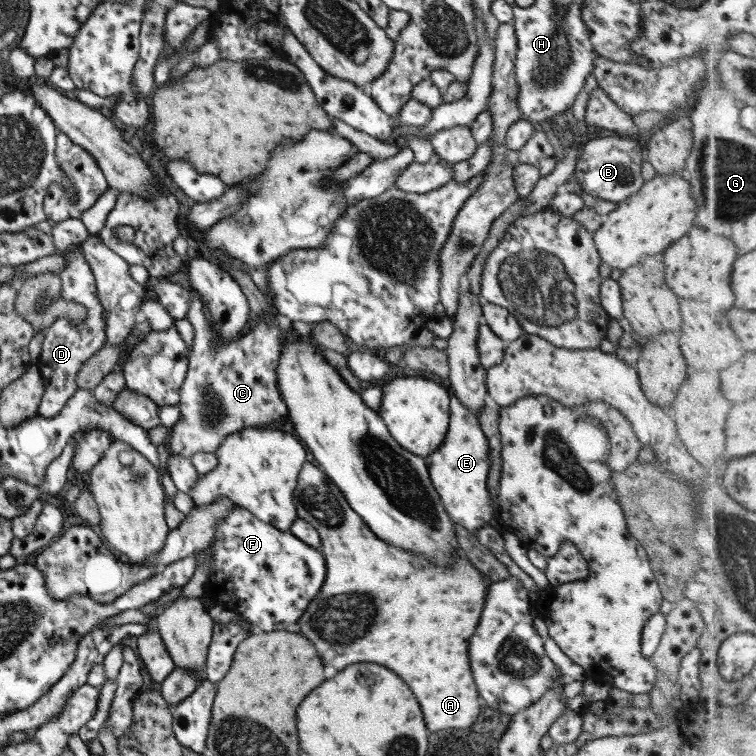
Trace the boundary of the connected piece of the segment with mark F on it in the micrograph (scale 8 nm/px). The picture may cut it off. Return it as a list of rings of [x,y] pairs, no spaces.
[[[231,507],[221,521],[215,521],[213,537],[205,549],[195,551],[195,566],[207,564],[207,577],[203,584],[203,596],[213,605],[229,608],[262,632],[283,630],[285,626],[299,620],[305,607],[315,598],[325,580],[325,560],[319,550],[315,550],[295,538],[288,530],[280,531],[252,516],[243,507]]]

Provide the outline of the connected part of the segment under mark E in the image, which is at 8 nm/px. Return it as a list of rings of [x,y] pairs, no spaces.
[[[453,394],[449,398],[448,412],[448,427],[443,441],[423,459],[431,484],[449,519],[475,534],[493,518],[491,494],[487,490],[487,471],[491,465],[490,448],[476,415],[466,409]]]

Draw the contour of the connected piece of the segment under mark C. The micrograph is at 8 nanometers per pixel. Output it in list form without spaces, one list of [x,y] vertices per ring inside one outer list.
[[[194,290],[188,291],[188,308],[185,314],[187,322],[191,323],[193,341],[188,345],[189,356],[185,379],[179,388],[179,418],[170,428],[169,453],[186,459],[195,453],[212,454],[219,447],[220,442],[243,427],[259,427],[260,424],[272,424],[275,420],[286,418],[286,408],[276,384],[276,367],[278,366],[281,341],[279,340],[279,320],[277,312],[272,306],[272,314],[265,320],[259,318],[253,330],[231,338],[231,342],[221,342],[211,330],[211,324],[203,316],[203,304]]]

